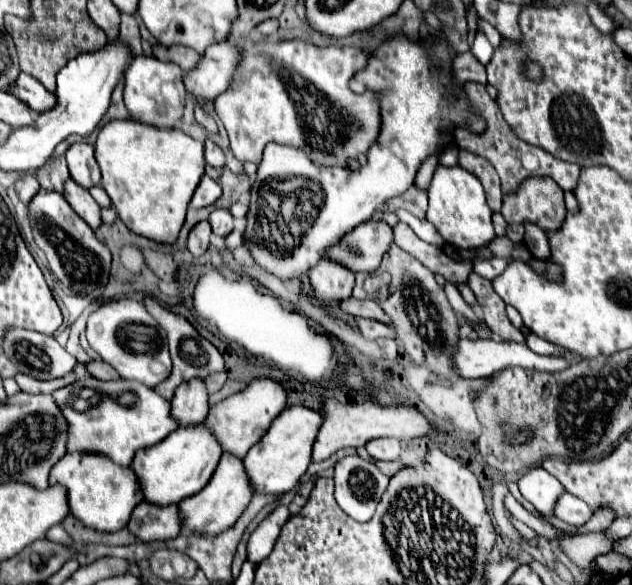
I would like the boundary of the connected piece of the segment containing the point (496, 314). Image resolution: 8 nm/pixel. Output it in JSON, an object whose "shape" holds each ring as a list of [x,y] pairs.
{"shape":[[[470,273],[470,289],[474,291],[484,319],[490,327],[490,331],[494,331],[494,335],[498,335],[500,341],[514,341],[514,343],[526,343],[524,335],[510,323],[508,315],[506,315],[506,303],[498,297],[498,293],[494,291],[492,283],[484,277],[480,277],[478,273]]]}

